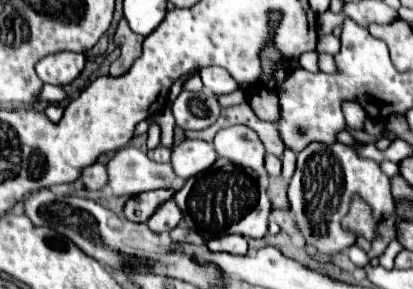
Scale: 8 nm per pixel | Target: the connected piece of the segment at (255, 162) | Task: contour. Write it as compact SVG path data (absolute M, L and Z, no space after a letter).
M235 125L229 129L223 129L215 135L215 151L219 157L231 159L235 165L249 167L255 171L263 169L263 157L265 157L265 147L251 131L249 127Z

